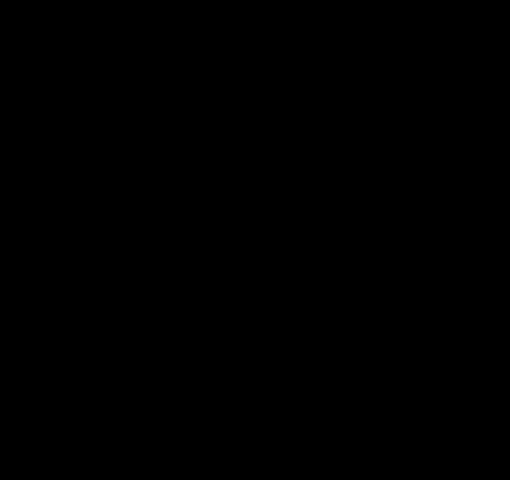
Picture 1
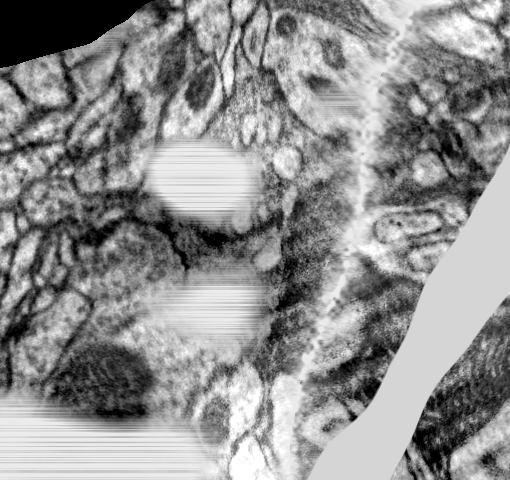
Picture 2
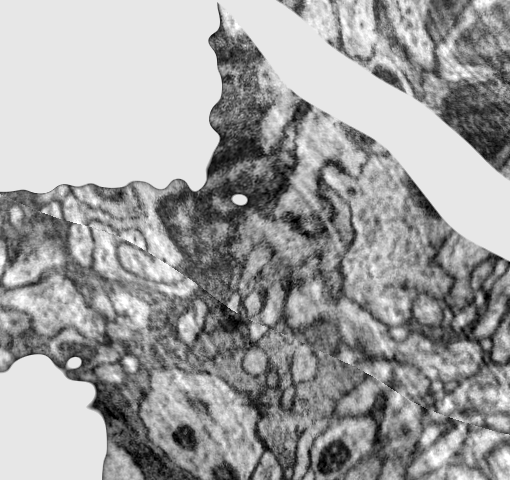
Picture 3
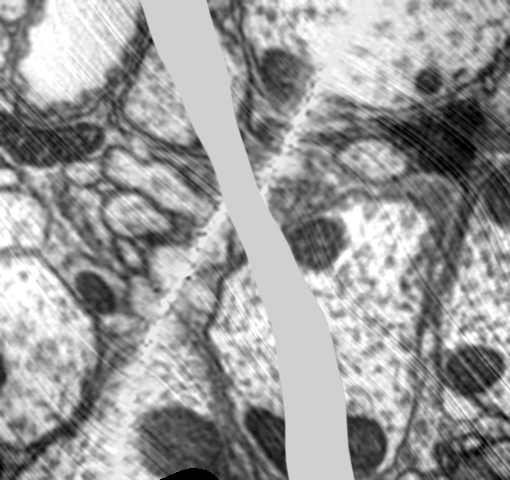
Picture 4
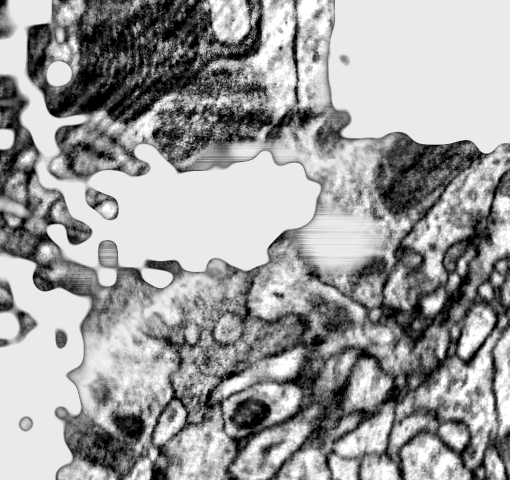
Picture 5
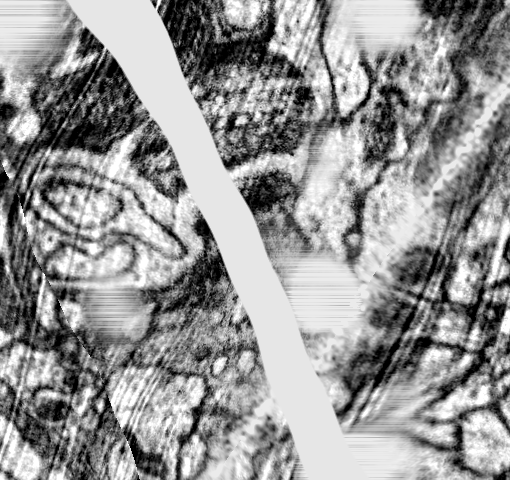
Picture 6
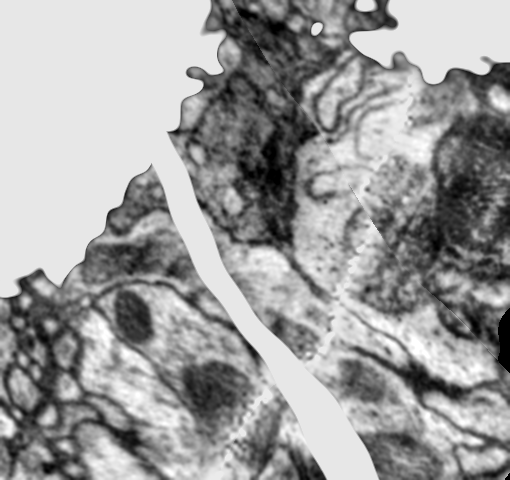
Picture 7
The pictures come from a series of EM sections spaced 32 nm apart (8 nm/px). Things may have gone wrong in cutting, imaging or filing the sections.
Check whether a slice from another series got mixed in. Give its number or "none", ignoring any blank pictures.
4

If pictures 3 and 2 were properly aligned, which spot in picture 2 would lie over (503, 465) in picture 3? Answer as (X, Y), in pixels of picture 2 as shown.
(21, 118)

